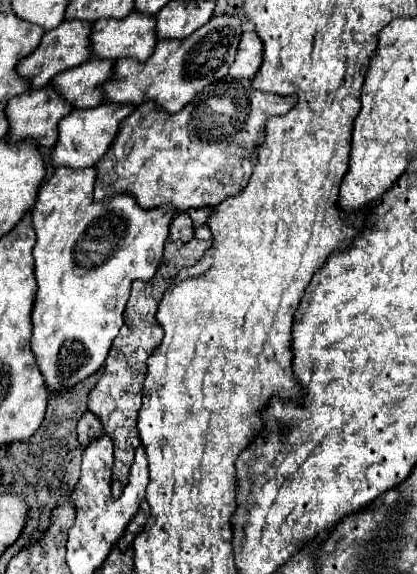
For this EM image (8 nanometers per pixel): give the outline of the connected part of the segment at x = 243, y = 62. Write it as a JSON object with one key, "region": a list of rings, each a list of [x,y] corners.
{"region":[[[254,31],[244,33],[240,39],[236,61],[230,67],[230,73],[254,73],[256,75],[262,65],[262,51],[264,51],[262,39]]]}

